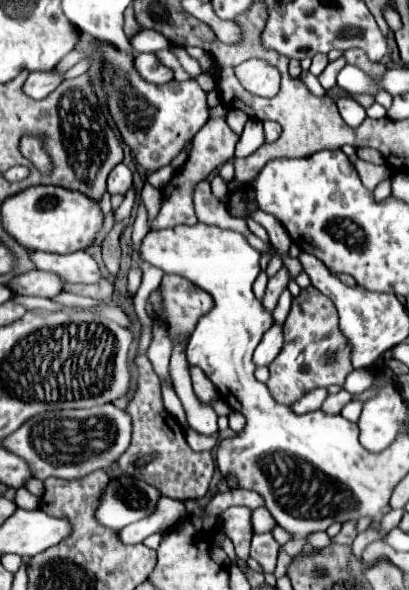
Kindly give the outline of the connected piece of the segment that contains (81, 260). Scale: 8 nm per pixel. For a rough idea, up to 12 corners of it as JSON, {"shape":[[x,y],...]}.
{"shape":[[33,251],[39,271],[69,283],[97,283],[95,259],[85,251],[69,255]]}

